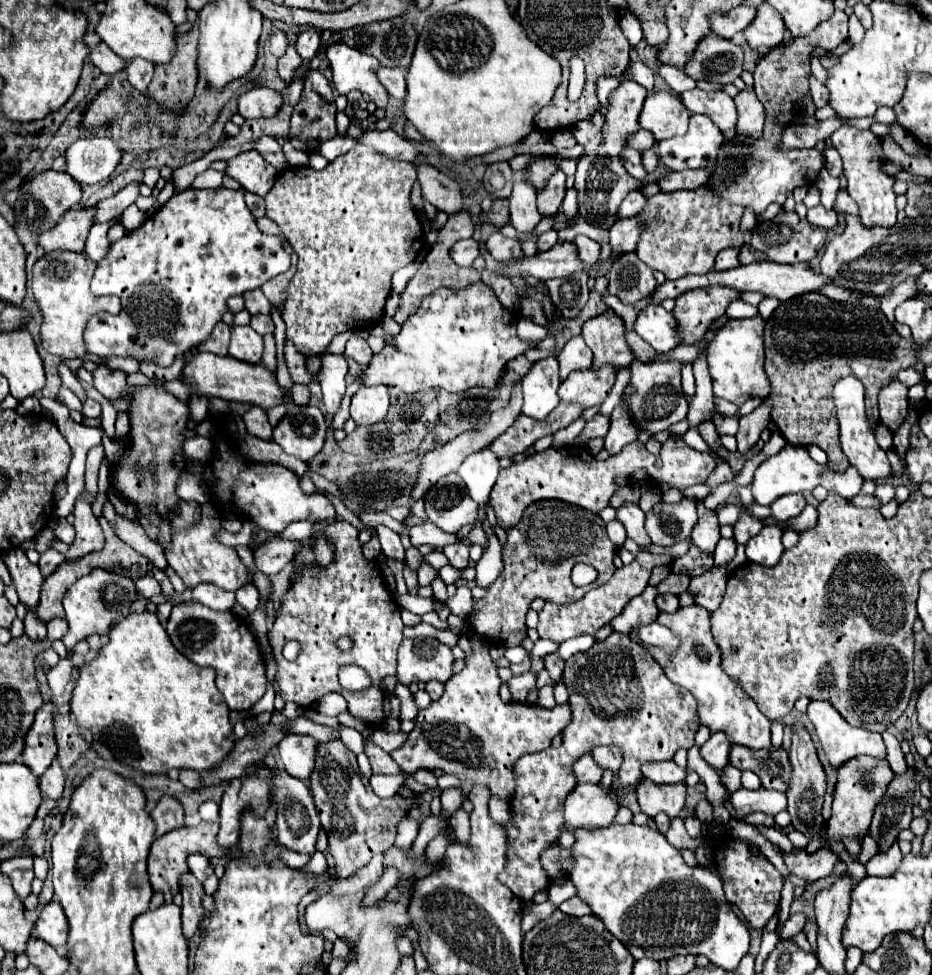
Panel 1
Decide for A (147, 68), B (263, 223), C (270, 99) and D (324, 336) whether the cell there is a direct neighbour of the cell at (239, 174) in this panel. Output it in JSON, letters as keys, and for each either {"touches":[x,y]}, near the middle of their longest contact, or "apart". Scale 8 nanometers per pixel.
{"A":"apart","B":"apart","C":"apart","D":{"touches":[273,184]}}

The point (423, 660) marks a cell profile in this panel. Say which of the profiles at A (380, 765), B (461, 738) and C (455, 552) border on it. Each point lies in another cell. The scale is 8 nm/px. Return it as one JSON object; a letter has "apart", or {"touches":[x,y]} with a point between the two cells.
{"A":"apart","B":{"touches":[439,680]},"C":"apart"}

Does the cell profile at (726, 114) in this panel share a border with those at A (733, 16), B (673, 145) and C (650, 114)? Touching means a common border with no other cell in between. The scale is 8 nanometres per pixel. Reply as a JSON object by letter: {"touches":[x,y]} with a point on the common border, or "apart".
{"A":"apart","B":{"touches":[712,121]},"C":{"touches":[684,104]}}

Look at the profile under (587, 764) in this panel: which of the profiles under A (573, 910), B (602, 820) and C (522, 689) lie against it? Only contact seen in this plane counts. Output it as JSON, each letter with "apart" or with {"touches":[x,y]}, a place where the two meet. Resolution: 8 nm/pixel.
{"A":"apart","B":{"touches":[588,782]},"C":"apart"}

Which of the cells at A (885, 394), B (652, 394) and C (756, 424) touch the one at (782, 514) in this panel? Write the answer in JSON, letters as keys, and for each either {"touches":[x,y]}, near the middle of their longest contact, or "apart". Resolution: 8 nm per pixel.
{"A":"apart","B":"apart","C":"apart"}

